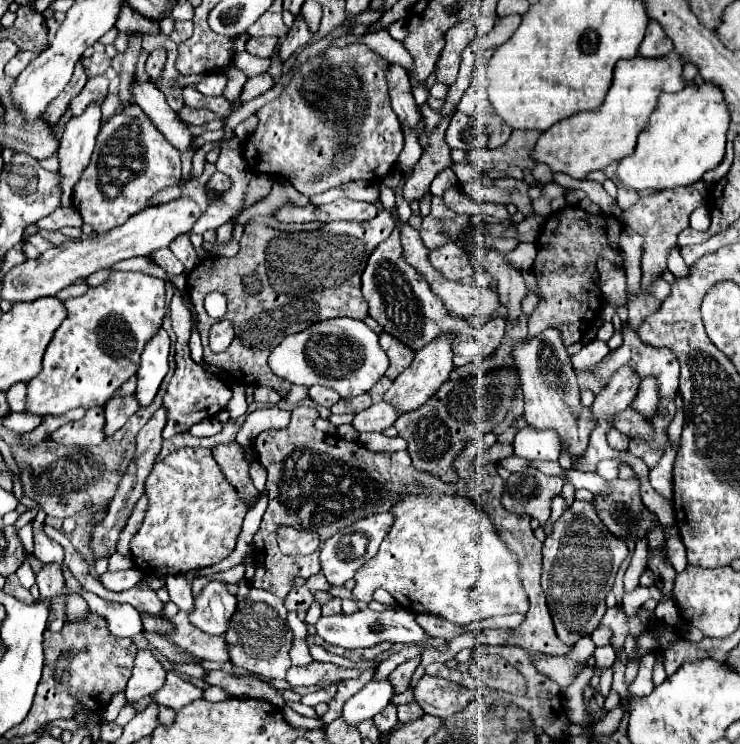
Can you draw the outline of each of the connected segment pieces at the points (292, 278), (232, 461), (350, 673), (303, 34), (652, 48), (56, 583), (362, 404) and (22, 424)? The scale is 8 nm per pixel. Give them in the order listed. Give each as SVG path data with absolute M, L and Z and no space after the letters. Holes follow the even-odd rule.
M388 211L378 213L374 219L358 223L358 221L332 221L322 225L316 231L278 231L266 225L248 223L244 235L240 239L238 255L226 257L206 257L188 273L188 295L198 311L198 331L204 347L204 361L208 365L226 369L226 373L240 385L268 385L280 397L286 397L290 391L290 383L276 377L268 367L268 355L276 343L280 343L286 335L308 329L312 323L330 319L330 317L352 317L364 319L368 315L368 303L360 293L360 275L364 271L364 263L368 255L392 233L392 217ZM212 291L220 291L228 299L226 319L234 325L234 341L222 353L214 353L208 347L208 333L217 321L208 317L204 309L204 297Z
M230 443L230 445L218 445L212 449L212 455L216 459L216 463L222 467L224 477L228 477L228 483L232 483L232 487L236 487L238 495L248 503L254 505L258 501L258 491L250 481L248 475L248 463L244 459L244 449L238 443Z
M312 661L308 665L300 665L300 667L290 667L286 681L292 685L292 688L298 686L312 685L330 685L334 681L340 679L348 679L348 677L358 677L360 671L356 669L342 669L338 665L332 663L320 663L320 661Z
M296 17L294 27L278 47L278 59L284 63L292 53L296 53L296 49L302 49L306 43L310 43L310 39L312 39L312 33L308 25L304 23L302 17Z
M650 21L648 23L648 29L646 29L646 35L644 35L644 41L640 45L640 55L646 57L646 59L652 59L652 57L660 57L660 55L668 55L668 51L672 51L674 45L672 41L666 37L664 29Z
M46 563L36 573L36 585L40 589L40 597L46 597L46 599L58 597L64 589L64 577L60 571L60 563Z
M364 393L364 395L360 395L360 397L354 397L354 399L340 399L334 407L330 407L330 411L332 413L360 413L360 411L364 411L364 409L368 409L372 405L372 401L370 401L370 395L368 393Z
M10 413L4 417L4 427L16 431L16 433L28 433L40 425L40 415L28 415L28 413Z

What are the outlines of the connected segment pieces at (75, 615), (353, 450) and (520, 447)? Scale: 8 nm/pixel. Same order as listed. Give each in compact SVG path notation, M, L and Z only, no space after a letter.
M68 595L68 609L66 609L66 619L70 621L78 621L84 619L88 615L88 605L84 603L84 599L80 595Z
M298 407L292 411L286 429L262 431L254 441L258 461L268 471L268 509L260 531L254 535L256 573L252 587L272 591L282 601L292 589L294 577L312 577L320 573L321 565L320 551L300 557L282 555L276 541L280 525L290 525L298 531L316 531L320 541L326 541L358 519L390 511L402 499L402 487L418 483L418 473L412 467L408 451L374 453L358 441L350 443L340 437L336 437L336 445L330 445L330 437L312 425L316 417L316 409Z
M532 427L518 429L512 447L514 455L524 459L558 459L560 455L560 441L552 429L548 431L538 431Z

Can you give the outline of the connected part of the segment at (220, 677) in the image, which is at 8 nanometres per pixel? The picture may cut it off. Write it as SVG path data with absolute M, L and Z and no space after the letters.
M210 671L206 677L206 683L222 687L224 691L230 693L230 697L244 697L246 695L252 699L264 699L264 701L280 707L280 709L286 705L286 701L282 699L282 695L274 687L264 685L262 681L246 677L246 675L234 677L234 675L228 675L222 671Z

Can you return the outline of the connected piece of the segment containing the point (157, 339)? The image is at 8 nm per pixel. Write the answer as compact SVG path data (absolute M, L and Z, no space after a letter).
M160 329L158 335L154 335L150 343L146 343L146 349L142 353L142 363L136 373L138 385L134 397L140 407L148 407L154 401L158 387L168 373L168 353L170 353L170 339L168 333Z

